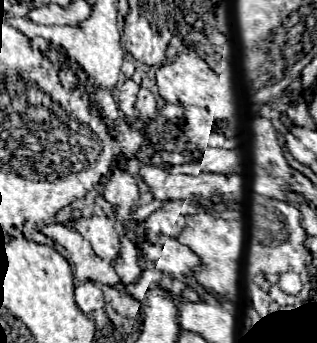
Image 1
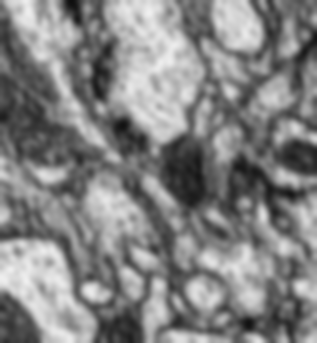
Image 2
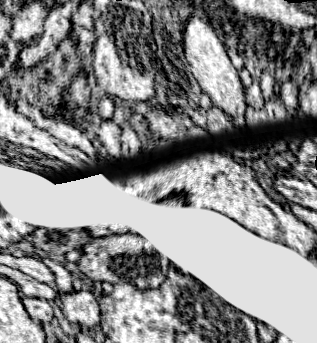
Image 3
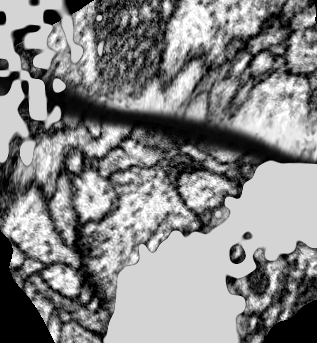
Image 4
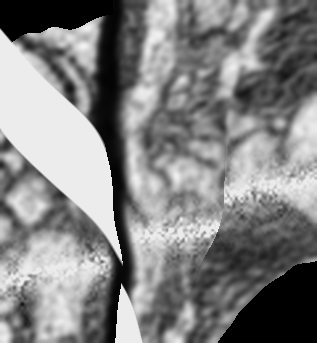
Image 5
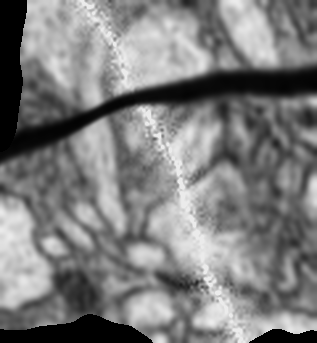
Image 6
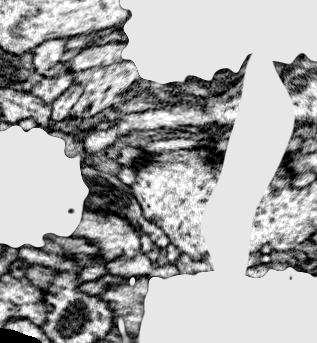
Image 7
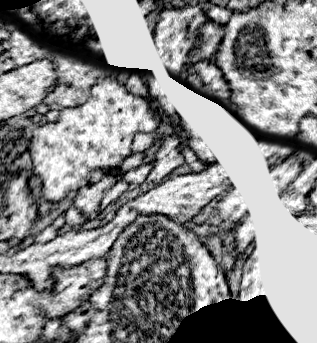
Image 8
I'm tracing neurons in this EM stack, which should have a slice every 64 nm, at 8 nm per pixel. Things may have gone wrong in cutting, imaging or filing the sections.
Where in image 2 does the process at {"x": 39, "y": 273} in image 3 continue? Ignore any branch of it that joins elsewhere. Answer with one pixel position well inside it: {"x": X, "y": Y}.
{"x": 150, "y": 264}

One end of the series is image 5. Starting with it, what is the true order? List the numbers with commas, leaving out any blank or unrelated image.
5, 3, 1, 8, 6, 4, 7, 2

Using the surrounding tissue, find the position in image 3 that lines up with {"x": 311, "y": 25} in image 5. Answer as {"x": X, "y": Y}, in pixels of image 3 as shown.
{"x": 127, "y": 18}

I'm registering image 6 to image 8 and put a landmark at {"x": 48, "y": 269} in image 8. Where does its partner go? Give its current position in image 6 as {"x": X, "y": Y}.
{"x": 75, "y": 40}

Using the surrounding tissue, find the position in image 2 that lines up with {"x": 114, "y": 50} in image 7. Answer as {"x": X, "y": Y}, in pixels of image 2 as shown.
{"x": 85, "y": 234}

